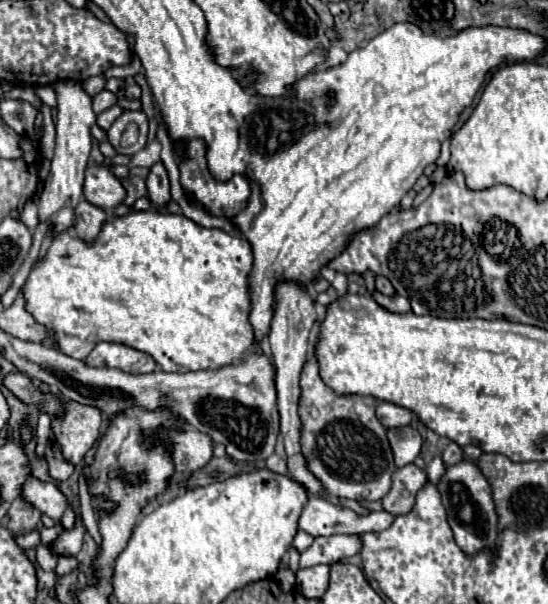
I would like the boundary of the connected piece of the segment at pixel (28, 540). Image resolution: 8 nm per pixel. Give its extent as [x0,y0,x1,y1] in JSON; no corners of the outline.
[17,530,41,550]

